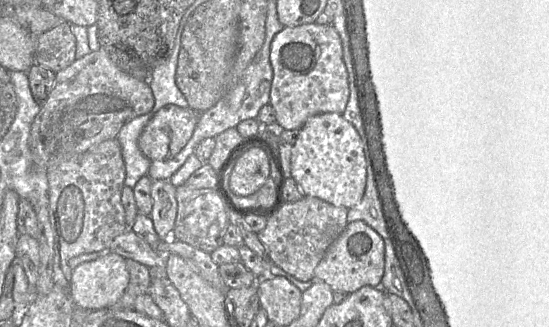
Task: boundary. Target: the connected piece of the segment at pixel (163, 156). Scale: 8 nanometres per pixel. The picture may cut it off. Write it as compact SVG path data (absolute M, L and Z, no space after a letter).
M176 105L162 107L142 131L140 150L151 161L173 159L192 137L200 114Z

